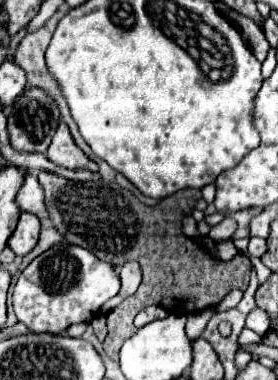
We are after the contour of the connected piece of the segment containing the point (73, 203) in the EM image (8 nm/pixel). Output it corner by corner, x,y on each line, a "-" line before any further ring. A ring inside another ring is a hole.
41,172
39,182
45,190
49,220
69,244
87,248
115,268
129,260
137,260
141,266
143,280
139,290
107,314
109,334
103,348
109,358
119,358
121,344
135,334
133,318
145,306
161,304
171,314
187,316
217,306
235,288
245,290
249,286
253,264
247,256
239,254
231,262
215,262
183,234
183,218
193,212
201,190
181,190
155,206
145,206
115,182
73,182
51,172

